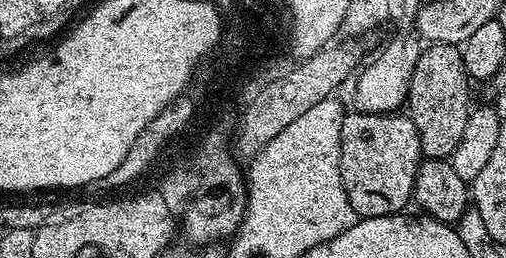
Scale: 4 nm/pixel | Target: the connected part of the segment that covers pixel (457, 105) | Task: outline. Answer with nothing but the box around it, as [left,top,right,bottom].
[405,43,473,160]

